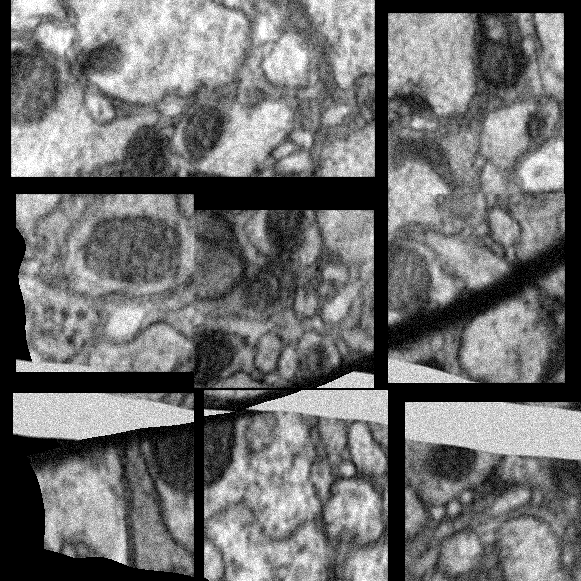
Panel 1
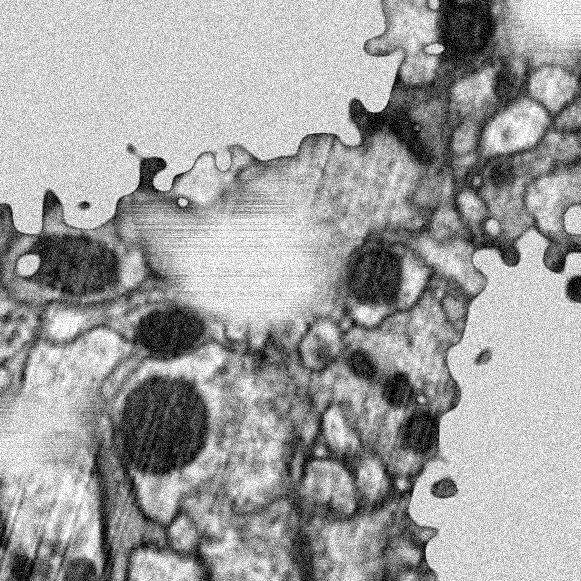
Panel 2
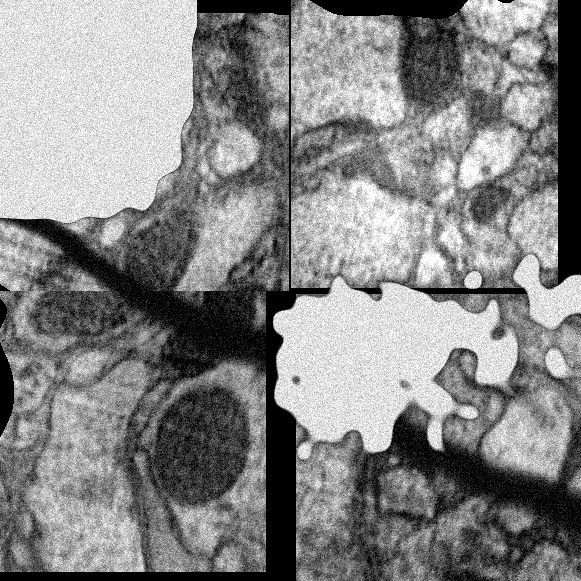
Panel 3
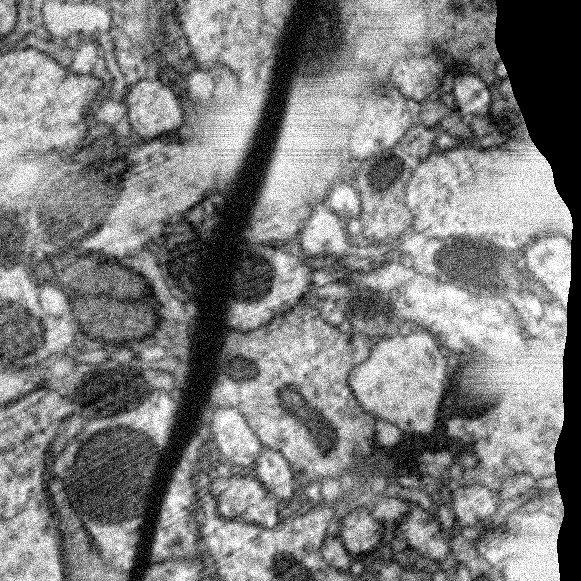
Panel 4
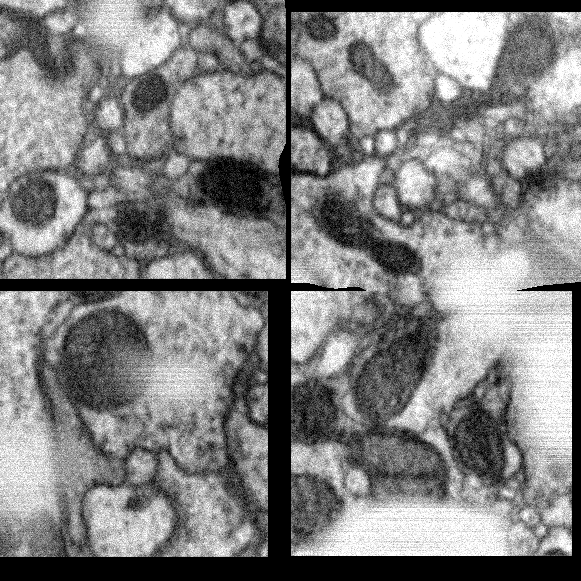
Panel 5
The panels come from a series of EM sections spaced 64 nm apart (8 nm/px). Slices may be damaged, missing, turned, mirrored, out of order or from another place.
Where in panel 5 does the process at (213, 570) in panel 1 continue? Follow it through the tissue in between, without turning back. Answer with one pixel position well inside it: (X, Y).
(142, 465)

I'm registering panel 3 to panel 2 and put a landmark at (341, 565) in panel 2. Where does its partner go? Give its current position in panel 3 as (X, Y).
(423, 578)

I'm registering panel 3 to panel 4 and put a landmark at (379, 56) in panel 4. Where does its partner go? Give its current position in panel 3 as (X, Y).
(493, 84)

